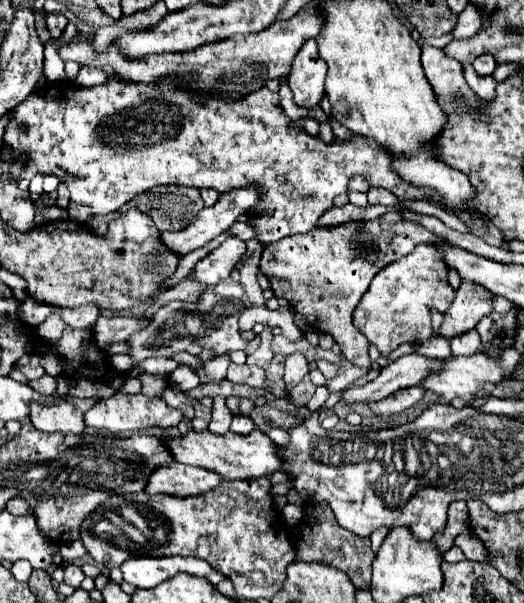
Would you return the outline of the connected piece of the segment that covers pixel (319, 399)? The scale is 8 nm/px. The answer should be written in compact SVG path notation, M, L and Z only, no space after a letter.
M319 386L317 388L317 392L313 394L313 398L309 400L309 404L307 404L307 408L311 410L311 412L317 412L323 404L325 404L325 400L327 400L327 396L329 396L329 392L327 392L327 388L323 388L323 386Z

